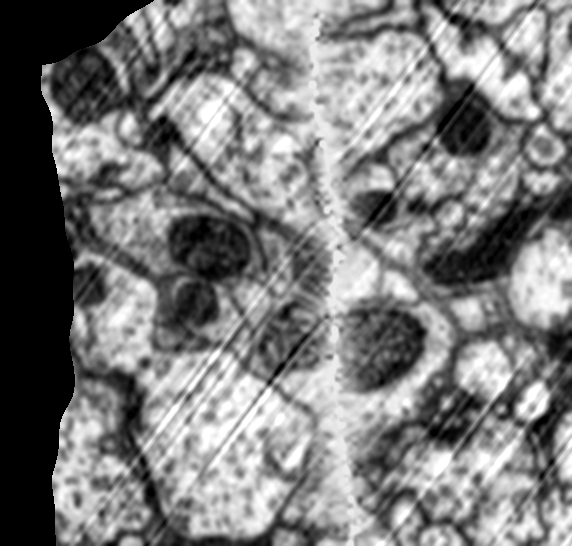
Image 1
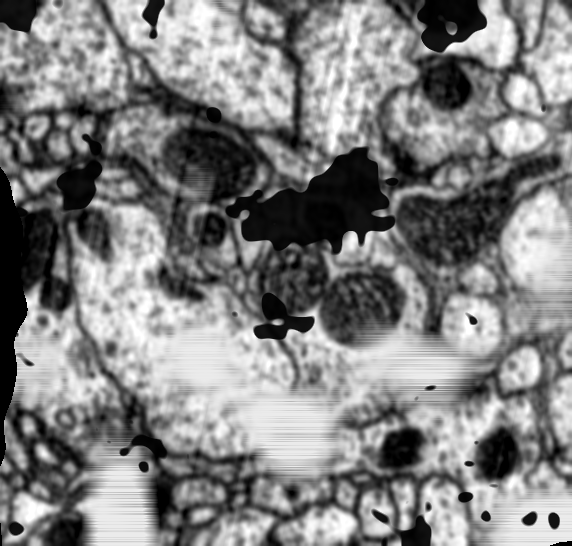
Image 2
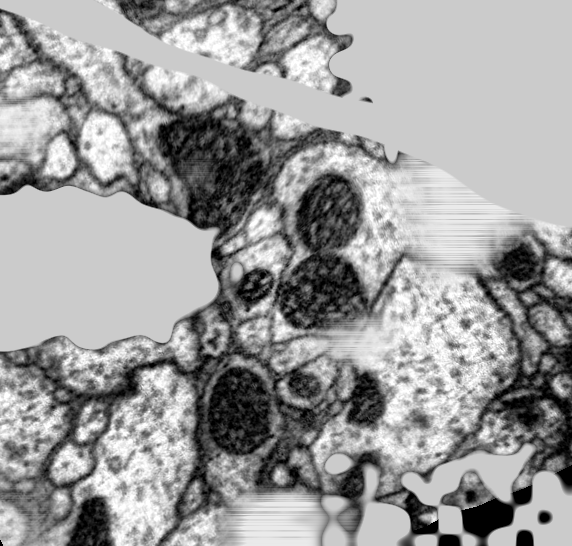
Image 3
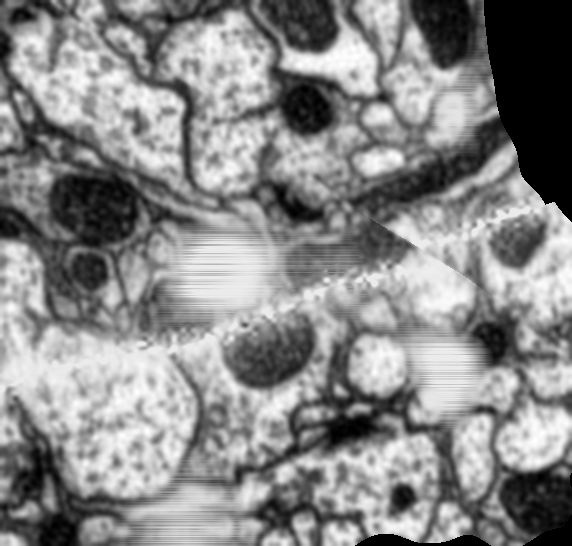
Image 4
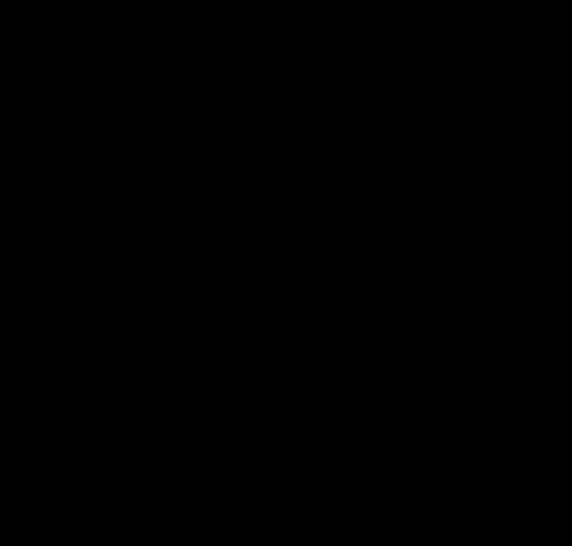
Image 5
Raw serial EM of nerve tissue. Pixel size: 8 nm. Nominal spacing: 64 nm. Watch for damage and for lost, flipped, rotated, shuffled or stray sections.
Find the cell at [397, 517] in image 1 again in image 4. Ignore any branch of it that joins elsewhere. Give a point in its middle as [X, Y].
[305, 524]

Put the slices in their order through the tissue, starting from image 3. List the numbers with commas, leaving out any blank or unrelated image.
3, 2, 4, 1

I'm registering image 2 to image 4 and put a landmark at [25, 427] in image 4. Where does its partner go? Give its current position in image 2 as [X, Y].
[123, 391]

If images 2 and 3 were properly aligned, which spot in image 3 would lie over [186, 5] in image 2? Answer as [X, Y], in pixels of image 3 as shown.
[104, 490]

